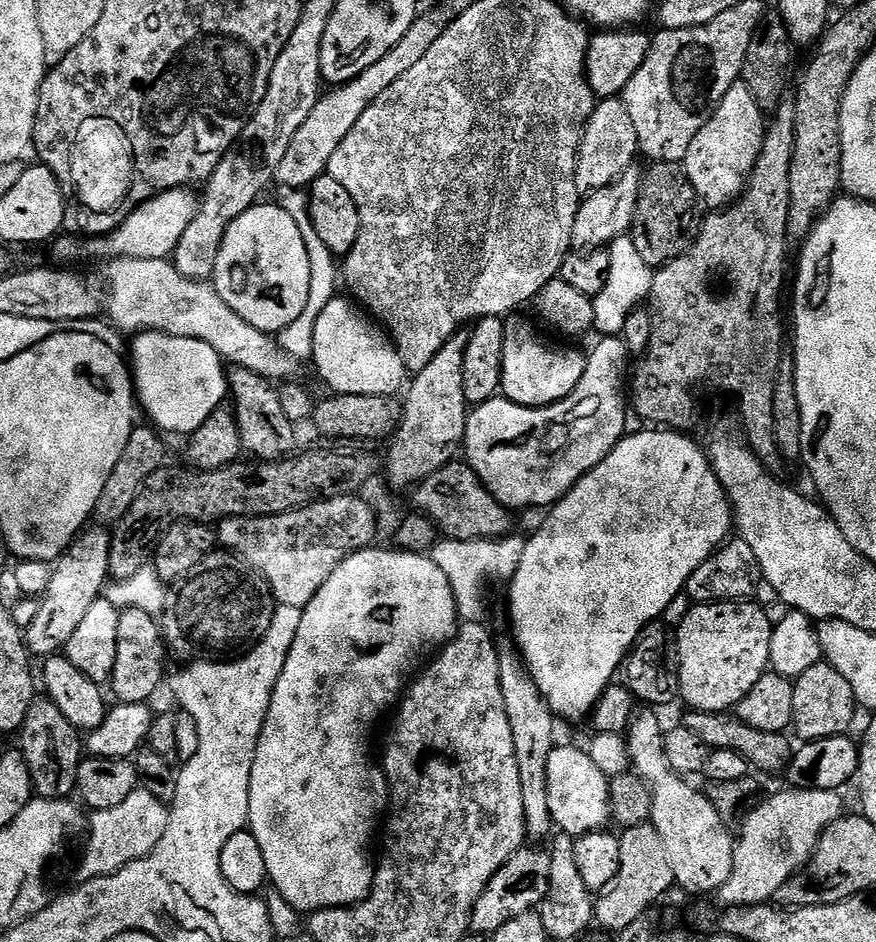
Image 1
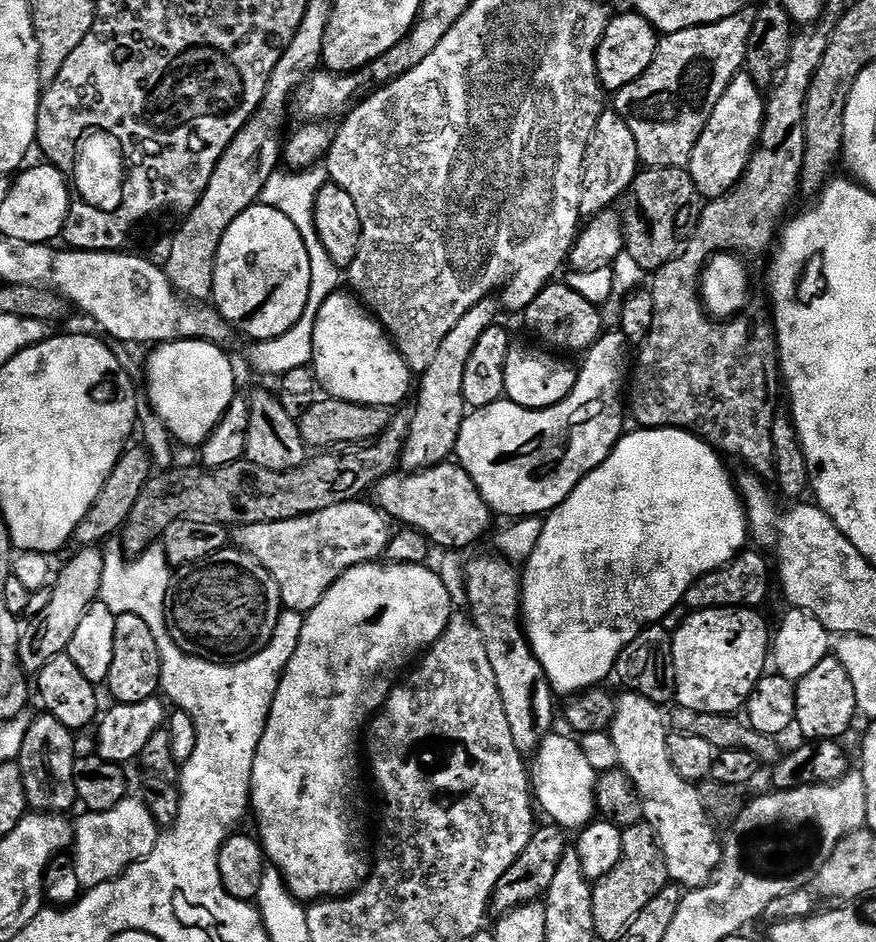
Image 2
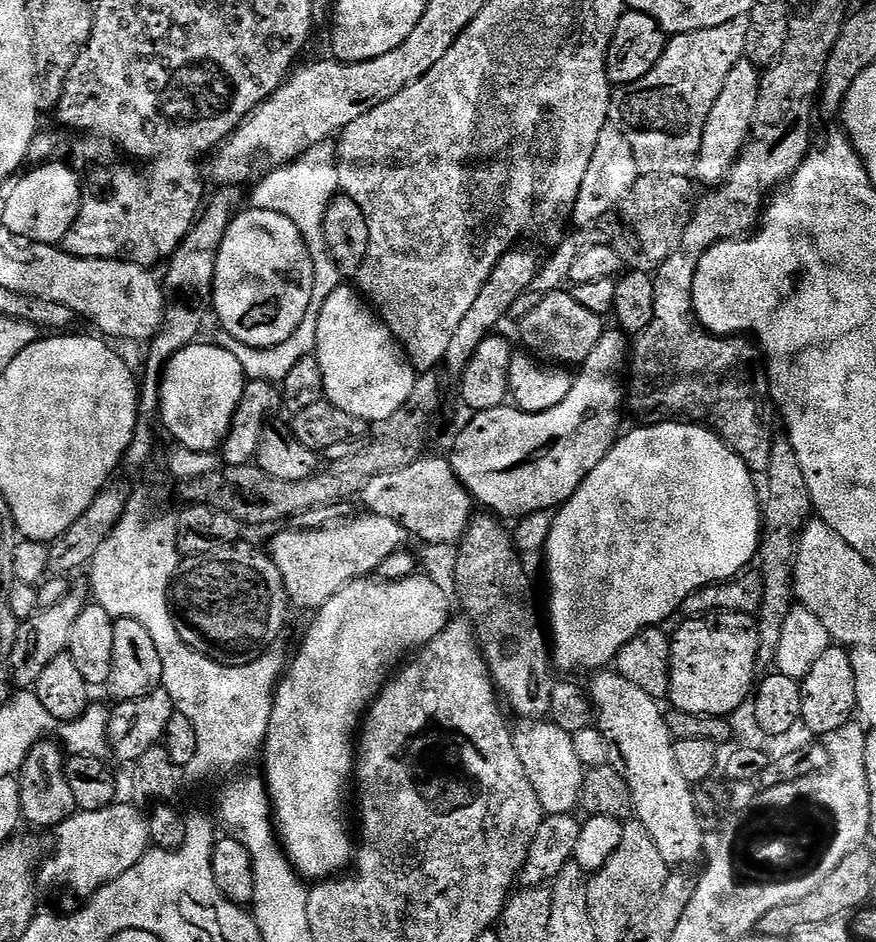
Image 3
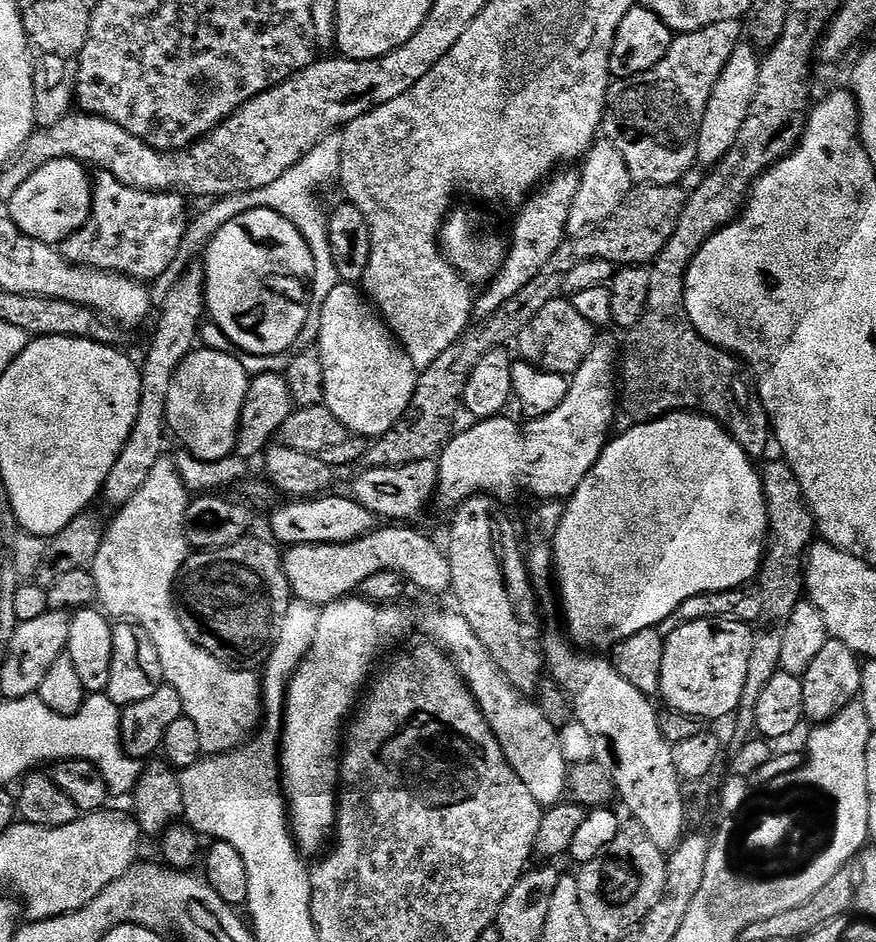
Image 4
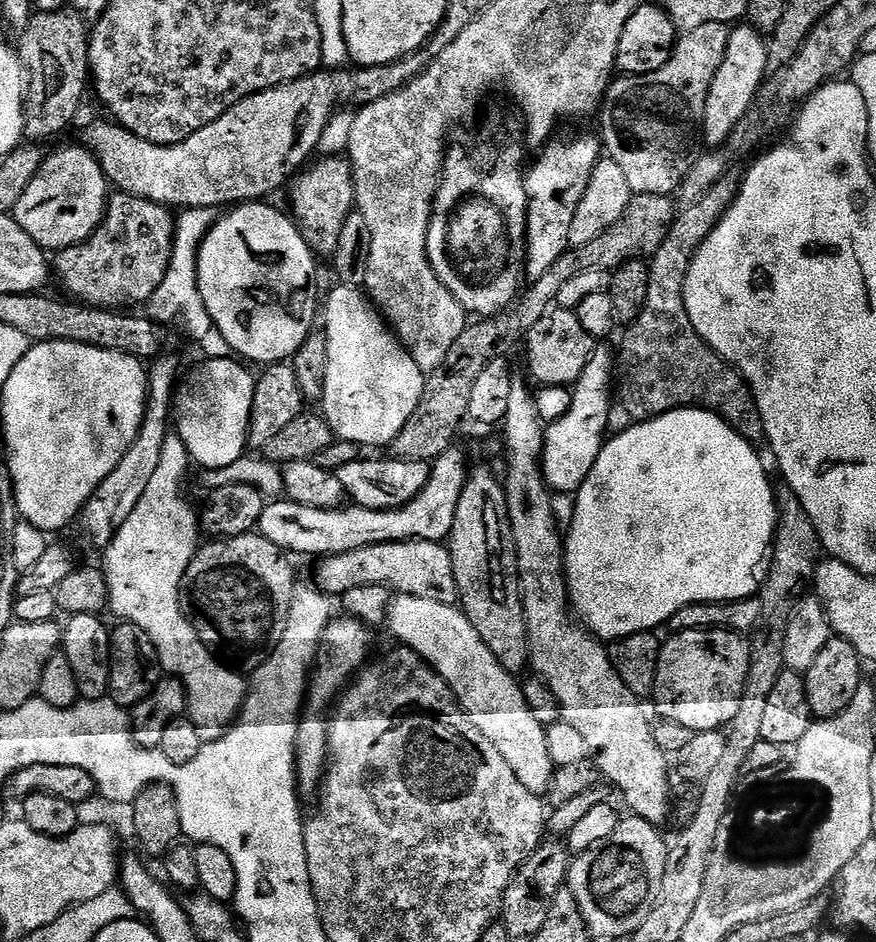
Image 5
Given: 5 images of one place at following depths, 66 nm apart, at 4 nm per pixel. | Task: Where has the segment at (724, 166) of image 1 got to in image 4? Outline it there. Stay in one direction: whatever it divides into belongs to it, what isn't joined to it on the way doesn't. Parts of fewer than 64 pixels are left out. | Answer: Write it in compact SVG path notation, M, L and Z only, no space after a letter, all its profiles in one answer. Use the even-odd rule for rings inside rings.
M741 42L730 54L730 62L722 70L714 90L710 94L710 102L706 106L706 114L702 118L702 126L698 130L696 139L696 158L702 165L715 166L720 163L725 154L734 146L738 138L738 130L748 117L748 111L752 105L752 99L758 87L758 70L761 61L758 59L757 49L747 42Z

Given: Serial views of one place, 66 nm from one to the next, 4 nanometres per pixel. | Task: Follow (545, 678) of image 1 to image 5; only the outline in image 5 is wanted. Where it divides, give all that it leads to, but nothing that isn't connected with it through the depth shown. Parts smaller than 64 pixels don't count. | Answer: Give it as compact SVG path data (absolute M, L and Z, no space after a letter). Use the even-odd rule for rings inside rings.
M676 408L673 412L664 412L662 415L656 416L652 420L642 420L633 423L631 428L627 428L624 432L615 433L615 435L605 443L604 448L598 454L598 462L594 462L594 470L590 470L586 482L575 493L576 509L573 514L573 522L571 526L566 529L566 535L563 537L564 579L568 581L568 594L571 607L578 613L583 627L587 628L593 636L599 638L601 641L611 642L620 639L622 636L634 634L635 632L652 632L656 630L659 624L667 625L669 621L671 621L674 613L680 608L686 607L687 604L723 604L726 600L750 600L757 595L758 576L756 580L756 567L758 567L760 563L763 565L765 561L769 559L772 542L776 535L778 509L776 507L774 484L768 481L768 472L764 469L764 464L760 461L759 454L756 453L756 447L757 445L753 443L753 441L747 440L746 437L732 429L718 414L708 412L705 408Z

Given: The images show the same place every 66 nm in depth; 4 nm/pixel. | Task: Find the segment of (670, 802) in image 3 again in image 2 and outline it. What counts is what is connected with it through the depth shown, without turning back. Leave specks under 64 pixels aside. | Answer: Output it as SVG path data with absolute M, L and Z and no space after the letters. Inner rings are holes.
M624 690L621 693L621 696L615 697L616 711L612 713L610 729L614 750L618 750L619 771L627 774L636 787L636 793L640 795L640 805L644 808L643 823L652 830L660 855L664 858L669 881L675 882L684 890L703 888L720 869L720 860L724 857L721 837L716 837L717 825L702 806L699 787L691 780L683 780L670 762L670 728L666 723L665 713L664 716L660 713L663 712L661 705L642 698L637 692Z

